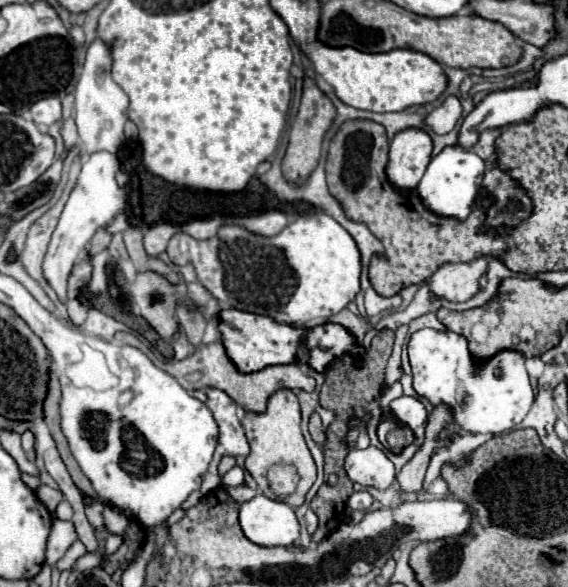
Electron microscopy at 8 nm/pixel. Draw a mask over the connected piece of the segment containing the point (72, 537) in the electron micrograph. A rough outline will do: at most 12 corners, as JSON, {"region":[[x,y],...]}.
{"region":[[54,521],[46,563],[56,565],[78,535],[72,521]]}

